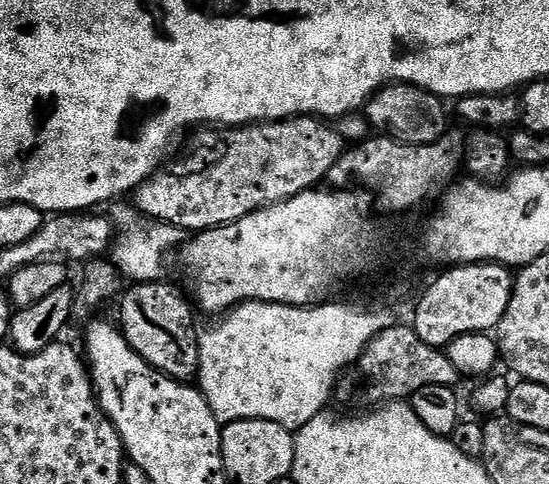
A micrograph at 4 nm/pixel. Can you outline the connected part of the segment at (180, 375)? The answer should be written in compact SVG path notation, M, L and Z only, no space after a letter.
M154 279L145 283L131 284L121 294L122 321L120 328L122 336L135 351L146 360L153 369L159 369L164 375L168 375L174 381L189 382L198 375L198 335L199 326L194 326L194 313L190 305L170 285L157 285Z

